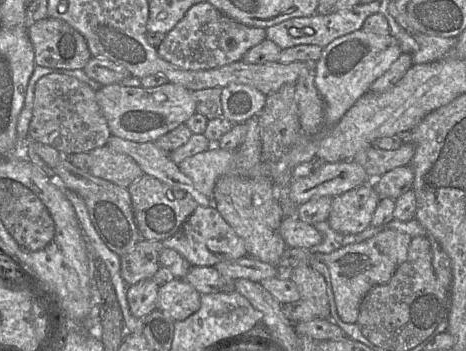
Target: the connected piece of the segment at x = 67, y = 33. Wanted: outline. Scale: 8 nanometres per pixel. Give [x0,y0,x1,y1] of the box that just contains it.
[28,18,92,69]

